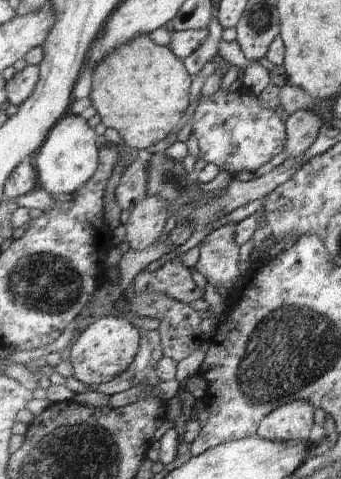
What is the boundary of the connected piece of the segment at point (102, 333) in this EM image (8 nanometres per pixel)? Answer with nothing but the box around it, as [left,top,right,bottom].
[70,316,142,386]

